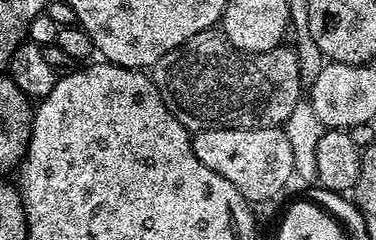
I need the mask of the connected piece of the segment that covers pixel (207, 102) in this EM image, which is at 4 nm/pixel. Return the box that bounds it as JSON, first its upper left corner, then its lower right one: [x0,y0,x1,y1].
[151,30,303,134]

